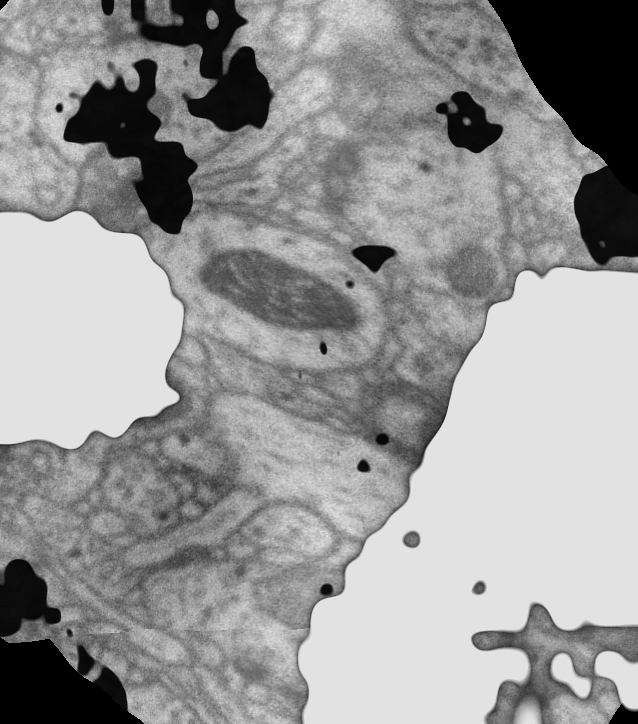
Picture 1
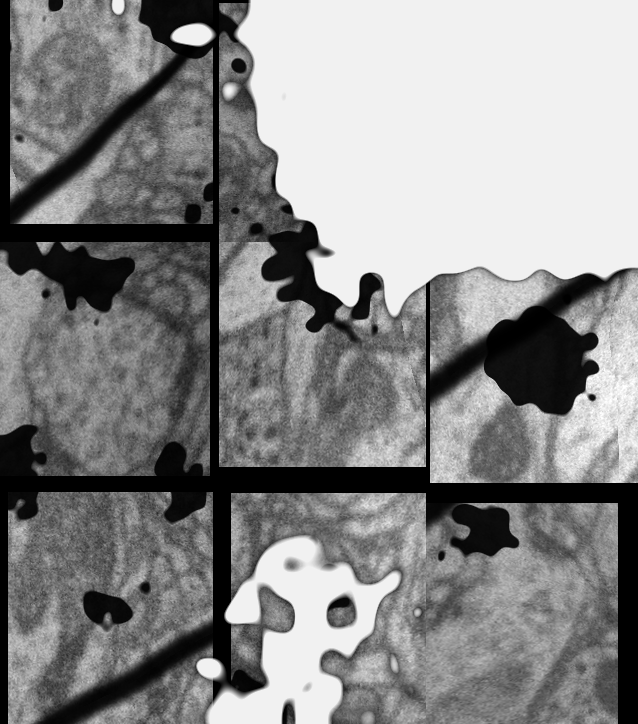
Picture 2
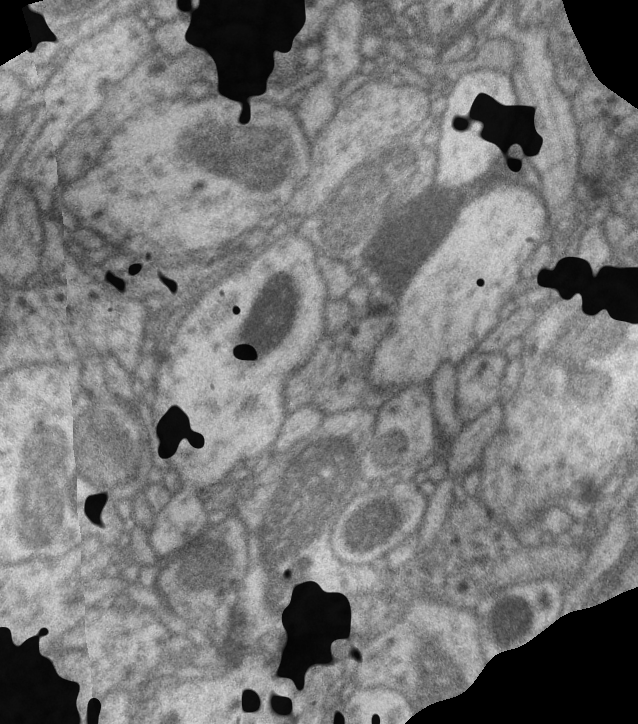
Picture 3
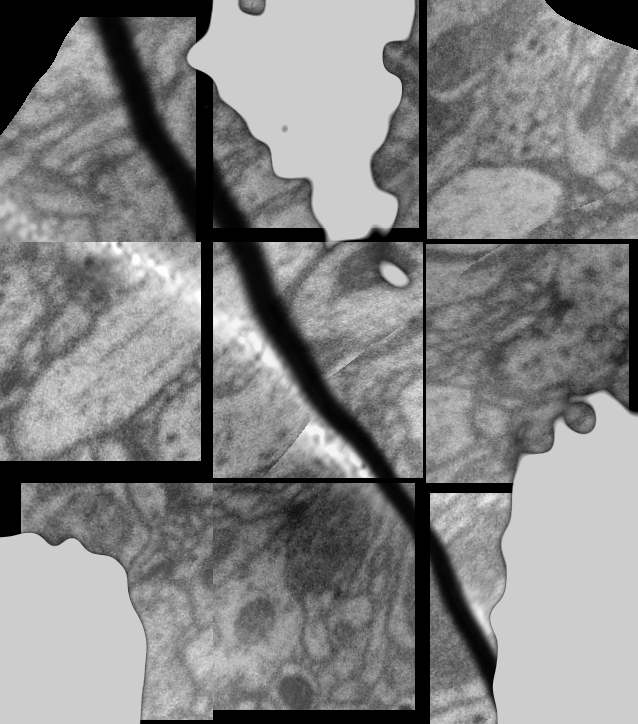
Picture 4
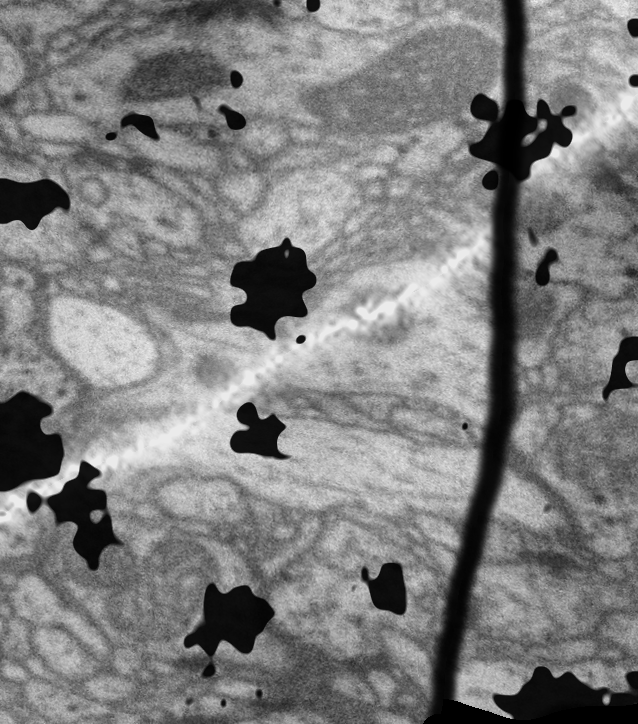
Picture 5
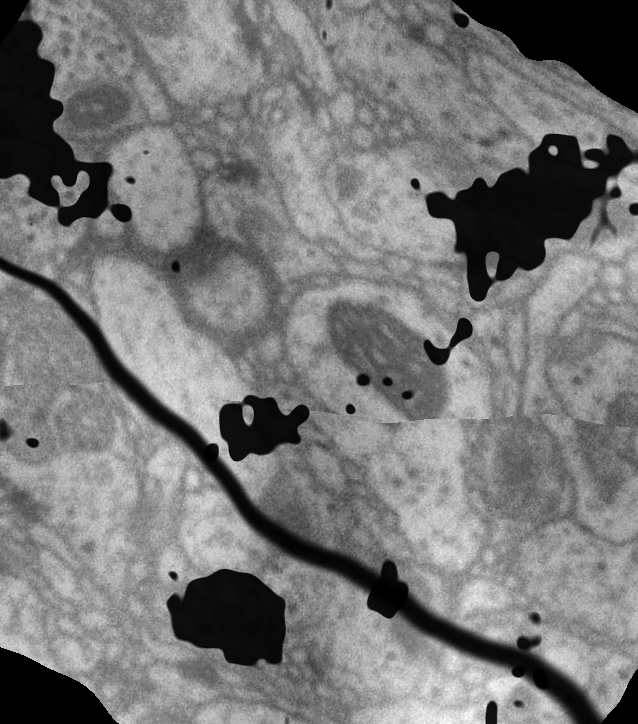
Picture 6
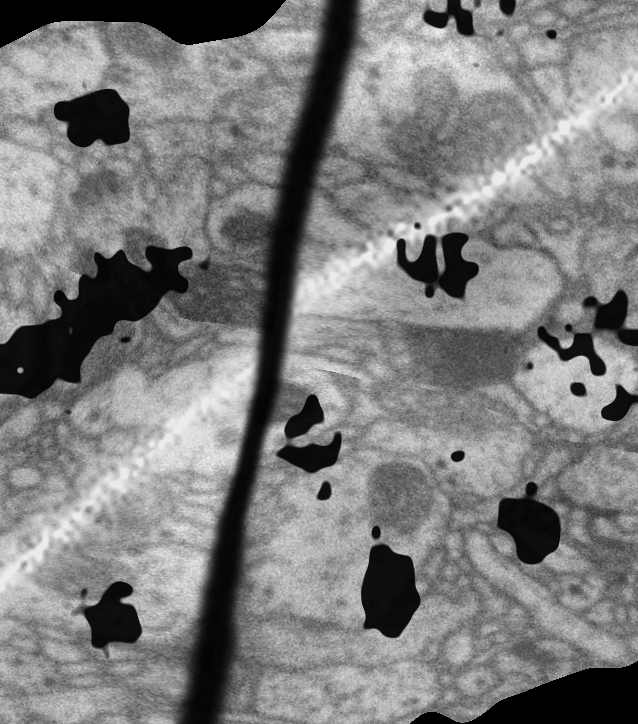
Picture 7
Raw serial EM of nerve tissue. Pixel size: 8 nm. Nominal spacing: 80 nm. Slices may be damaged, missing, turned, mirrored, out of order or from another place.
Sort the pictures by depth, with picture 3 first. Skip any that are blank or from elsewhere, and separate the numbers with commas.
3, 7, 1, 6, 5, 4, 2

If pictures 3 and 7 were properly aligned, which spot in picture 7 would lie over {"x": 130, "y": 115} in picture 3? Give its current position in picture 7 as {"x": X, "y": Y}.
{"x": 359, "y": 635}

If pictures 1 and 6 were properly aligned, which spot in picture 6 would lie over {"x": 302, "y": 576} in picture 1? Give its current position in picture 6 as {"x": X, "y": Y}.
{"x": 104, "y": 404}

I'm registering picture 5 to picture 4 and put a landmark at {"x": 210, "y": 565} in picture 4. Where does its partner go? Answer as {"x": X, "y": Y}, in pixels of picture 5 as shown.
{"x": 523, "y": 321}

